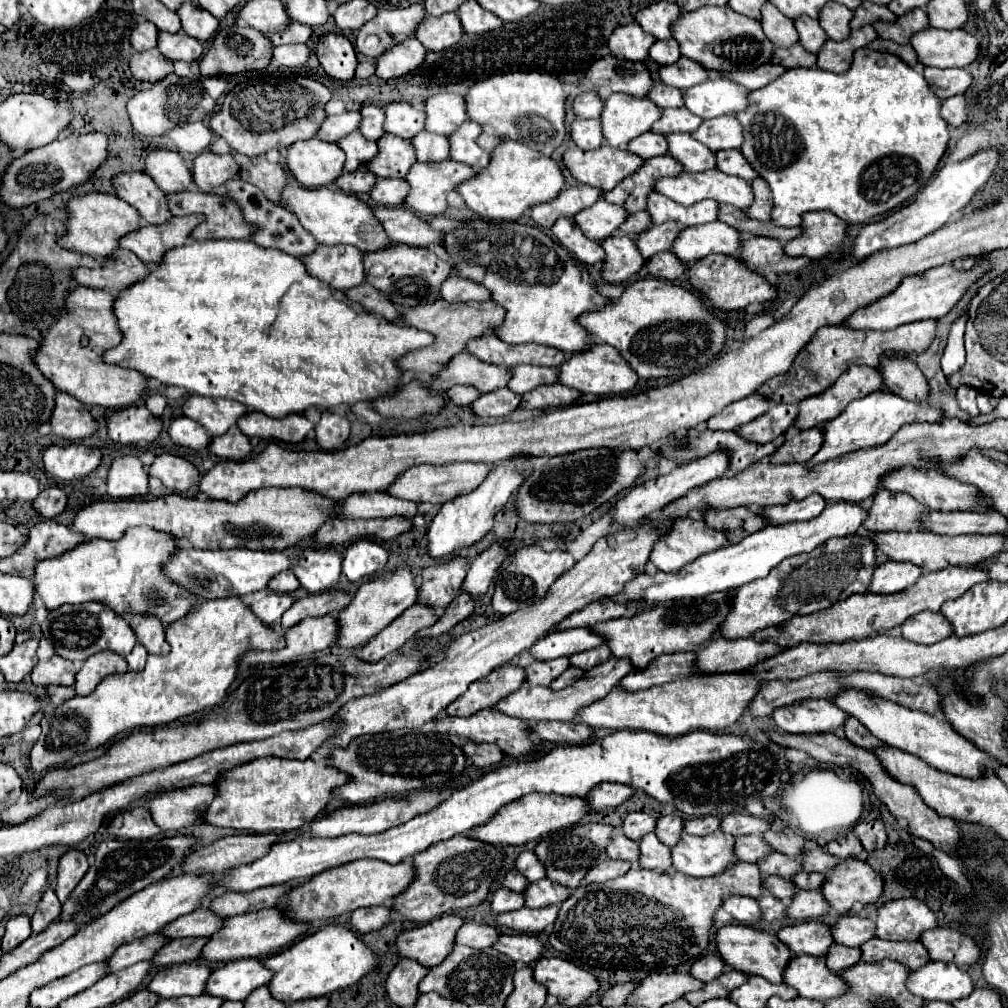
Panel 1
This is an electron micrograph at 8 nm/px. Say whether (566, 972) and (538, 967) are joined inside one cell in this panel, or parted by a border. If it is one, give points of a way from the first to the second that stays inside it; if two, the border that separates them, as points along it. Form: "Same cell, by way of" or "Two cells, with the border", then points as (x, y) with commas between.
Same cell, by way of (559, 975)

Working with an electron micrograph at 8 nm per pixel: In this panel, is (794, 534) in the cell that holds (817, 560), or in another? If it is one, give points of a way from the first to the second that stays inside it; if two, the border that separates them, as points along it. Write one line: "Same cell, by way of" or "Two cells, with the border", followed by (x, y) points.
Two cells, with the border (782, 562), (785, 561), (785, 558), (792, 558), (797, 556), (797, 554), (809, 554), (809, 552), (834, 538)

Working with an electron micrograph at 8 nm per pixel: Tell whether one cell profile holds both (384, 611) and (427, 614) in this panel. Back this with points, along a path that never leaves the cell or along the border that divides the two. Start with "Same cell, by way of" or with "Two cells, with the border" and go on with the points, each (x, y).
Two cells, with the border (374, 637), (381, 633), (381, 630), (388, 628), (395, 618), (400, 617), (405, 610), (416, 605), (418, 601)

